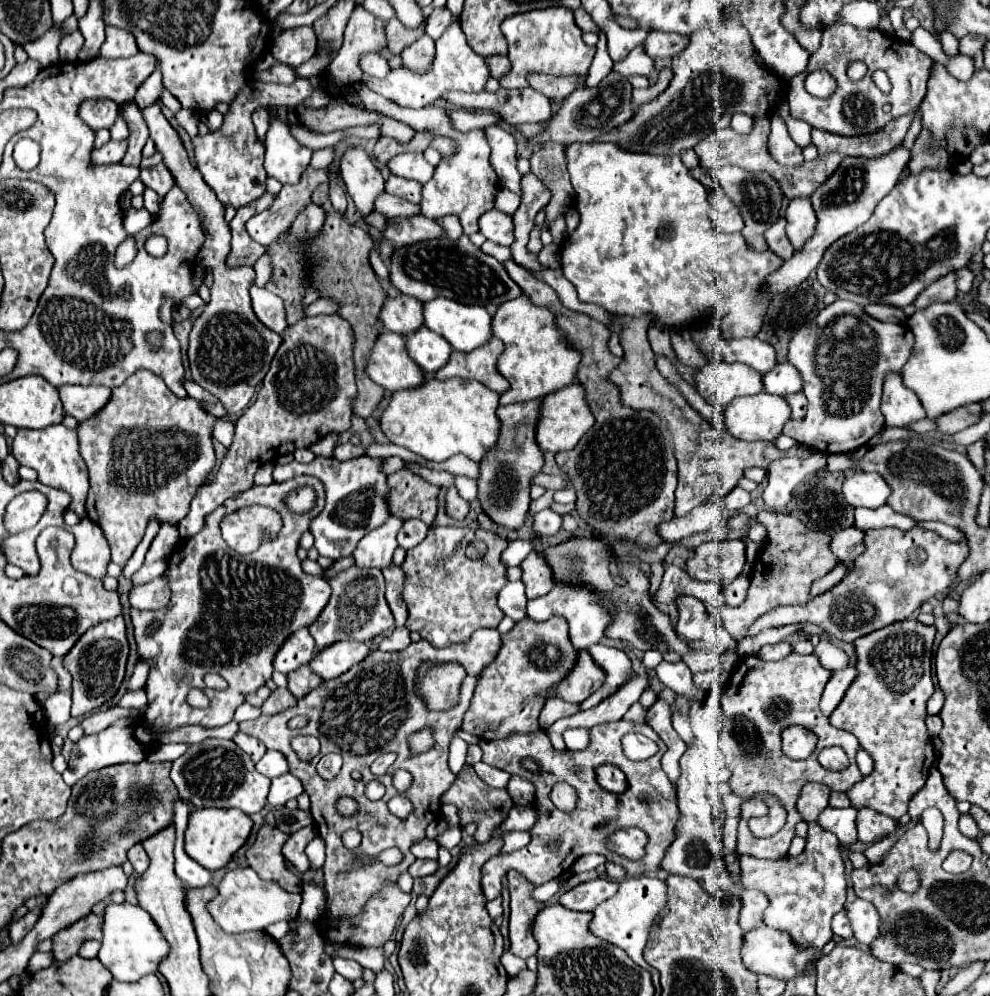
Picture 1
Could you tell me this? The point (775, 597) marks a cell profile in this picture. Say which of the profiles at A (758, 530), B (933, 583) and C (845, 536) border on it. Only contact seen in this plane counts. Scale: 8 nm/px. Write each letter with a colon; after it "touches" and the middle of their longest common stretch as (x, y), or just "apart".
A: touches (765, 535)
B: touches (774, 608)
C: touches (831, 551)

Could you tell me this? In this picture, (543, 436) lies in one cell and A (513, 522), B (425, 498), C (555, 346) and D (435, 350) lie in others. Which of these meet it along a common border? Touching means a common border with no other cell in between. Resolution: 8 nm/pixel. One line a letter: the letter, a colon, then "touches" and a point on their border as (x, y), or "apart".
A: touches (535, 427)
B: apart
C: touches (559, 390)
D: apart

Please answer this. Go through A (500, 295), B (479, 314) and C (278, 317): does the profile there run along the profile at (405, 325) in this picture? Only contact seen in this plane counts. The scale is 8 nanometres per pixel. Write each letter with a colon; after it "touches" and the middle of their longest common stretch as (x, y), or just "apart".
A: touches (412, 297)
B: touches (422, 313)
C: apart

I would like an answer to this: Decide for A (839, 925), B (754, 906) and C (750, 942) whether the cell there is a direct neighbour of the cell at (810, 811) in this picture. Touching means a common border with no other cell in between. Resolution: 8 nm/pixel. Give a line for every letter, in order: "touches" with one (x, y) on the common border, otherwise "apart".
A: touches (831, 919)
B: touches (766, 904)
C: touches (791, 938)

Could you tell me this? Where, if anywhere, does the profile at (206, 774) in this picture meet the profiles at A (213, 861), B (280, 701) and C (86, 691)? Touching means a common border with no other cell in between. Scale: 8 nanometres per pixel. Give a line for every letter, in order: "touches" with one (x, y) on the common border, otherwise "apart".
A: touches (222, 808)
B: apart
C: apart

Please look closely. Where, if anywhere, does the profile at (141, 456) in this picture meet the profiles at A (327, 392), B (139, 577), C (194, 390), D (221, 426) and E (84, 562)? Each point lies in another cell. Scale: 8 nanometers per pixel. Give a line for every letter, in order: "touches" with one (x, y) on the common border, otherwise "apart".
A: touches (195, 493)
B: touches (168, 524)
C: touches (194, 398)
D: touches (211, 427)
E: touches (102, 535)

